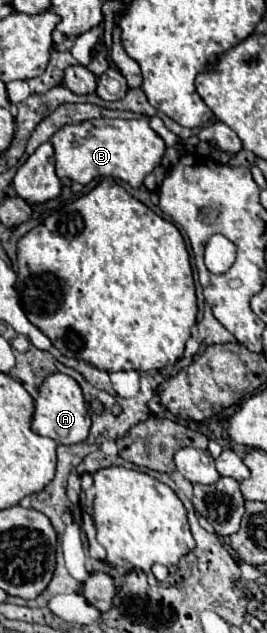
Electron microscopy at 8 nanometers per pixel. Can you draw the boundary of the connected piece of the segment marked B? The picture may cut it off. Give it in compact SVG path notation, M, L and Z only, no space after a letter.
M146 117L140 119L90 119L76 125L64 125L50 139L56 159L56 175L68 177L82 185L96 177L112 177L138 189L148 173L160 165L166 151L164 141L152 131Z

